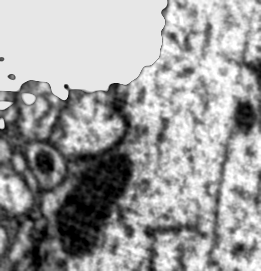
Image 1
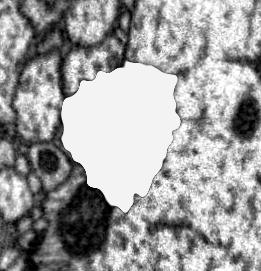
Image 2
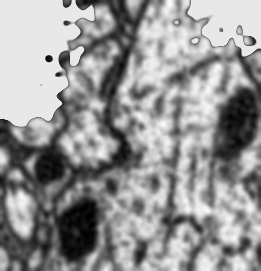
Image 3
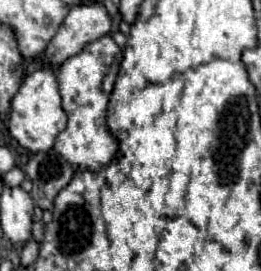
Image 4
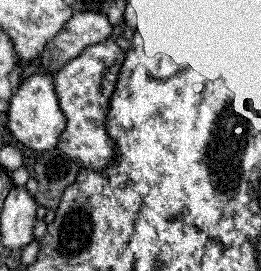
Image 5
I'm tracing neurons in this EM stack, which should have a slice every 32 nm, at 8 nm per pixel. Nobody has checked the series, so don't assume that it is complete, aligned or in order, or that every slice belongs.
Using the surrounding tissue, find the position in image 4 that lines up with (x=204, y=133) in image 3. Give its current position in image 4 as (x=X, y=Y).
(x=203, y=135)

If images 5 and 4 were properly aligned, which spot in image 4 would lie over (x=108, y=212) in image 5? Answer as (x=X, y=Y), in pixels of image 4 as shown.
(x=106, y=212)

